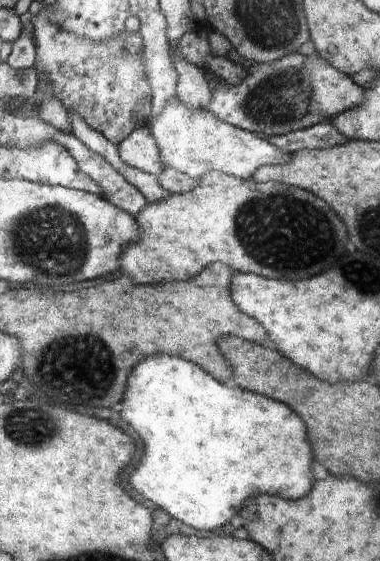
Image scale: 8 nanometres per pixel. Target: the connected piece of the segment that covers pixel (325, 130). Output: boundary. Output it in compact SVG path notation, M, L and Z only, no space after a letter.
M331 121L316 123L305 129L293 130L282 136L269 138L271 143L276 144L290 154L299 150L320 150L344 144L349 139L332 124Z

